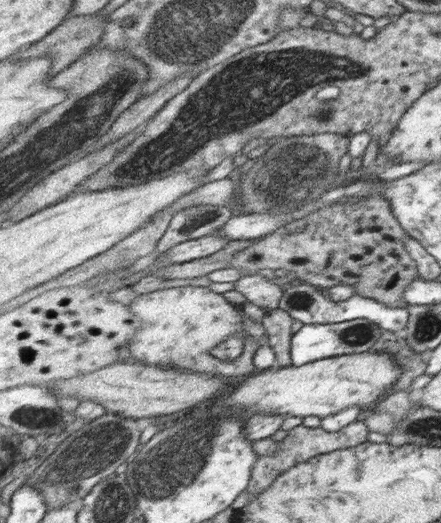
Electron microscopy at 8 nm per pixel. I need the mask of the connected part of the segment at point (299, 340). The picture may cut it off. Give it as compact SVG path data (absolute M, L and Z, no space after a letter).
M356 319L336 324L307 324L294 334L291 344L292 365L304 366L325 358L370 351L380 340L382 328L369 319Z

